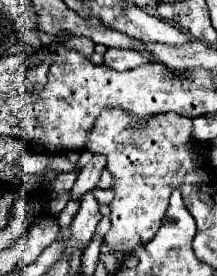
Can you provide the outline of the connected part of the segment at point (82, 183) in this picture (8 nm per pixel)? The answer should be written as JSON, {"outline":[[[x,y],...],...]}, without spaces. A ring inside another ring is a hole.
{"outline":[[[96,154],[96,156],[94,156],[94,158],[80,170],[76,184],[74,184],[74,188],[70,190],[72,200],[80,200],[82,194],[86,194],[86,192],[90,192],[92,188],[98,186],[98,180],[100,180],[100,174],[102,174],[104,166],[106,166],[104,156]]]}

